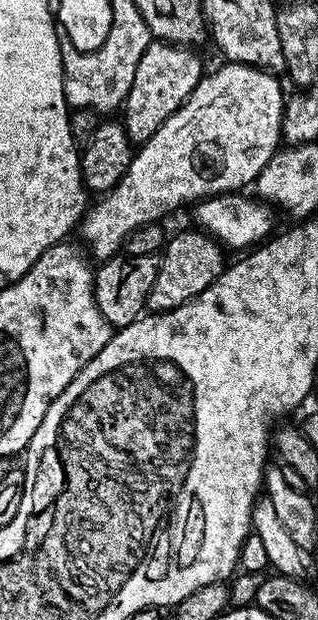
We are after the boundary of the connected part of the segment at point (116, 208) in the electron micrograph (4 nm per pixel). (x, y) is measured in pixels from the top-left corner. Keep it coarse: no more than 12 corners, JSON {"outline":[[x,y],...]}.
{"outline":[[225,62],[85,210],[111,259],[183,203],[239,192],[282,143],[273,72]]}

